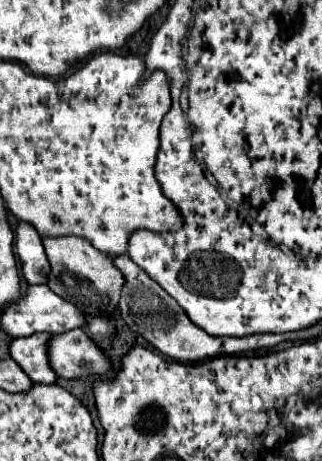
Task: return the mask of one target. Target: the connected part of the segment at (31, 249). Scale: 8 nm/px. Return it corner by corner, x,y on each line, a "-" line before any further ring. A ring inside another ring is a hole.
24,221
16,225
16,255
22,263
22,275
30,285
48,281
48,259
42,239
36,229

